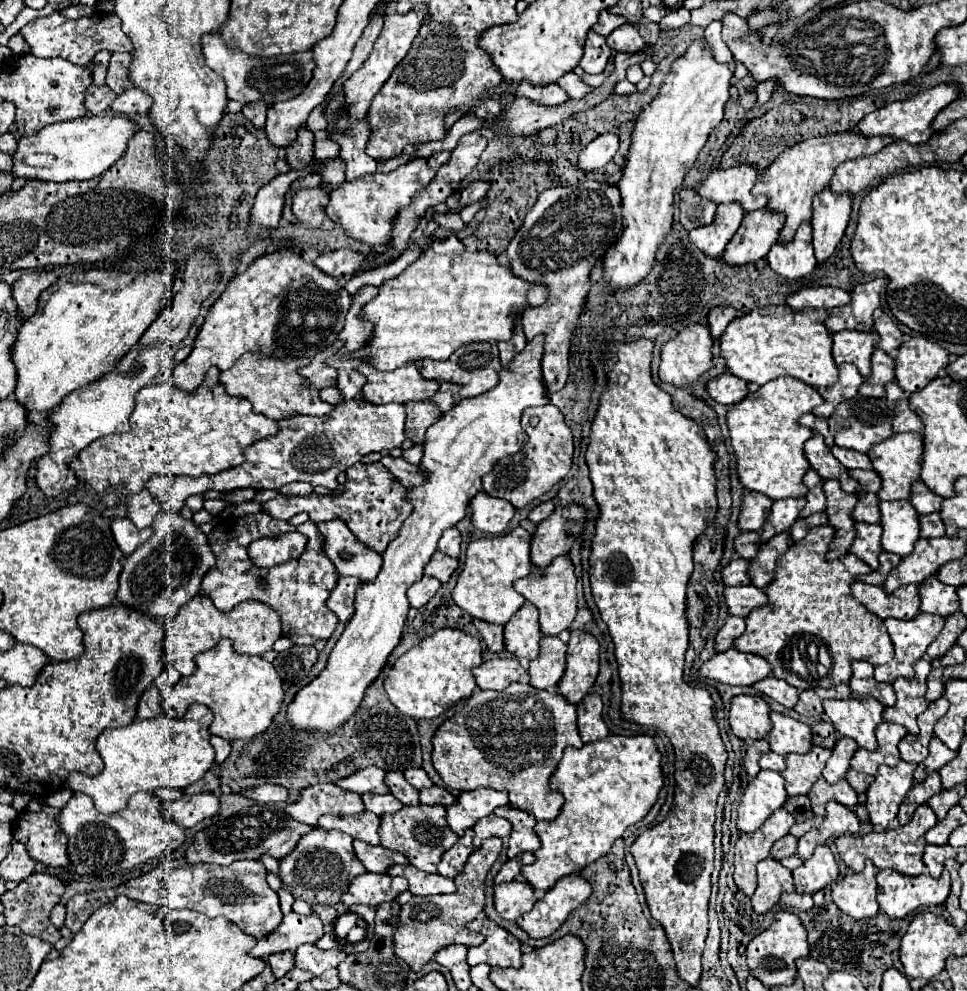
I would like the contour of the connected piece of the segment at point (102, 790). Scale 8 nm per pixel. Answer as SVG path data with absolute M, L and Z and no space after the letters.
M191 704L183 718L159 716L153 720L135 720L117 730L105 730L97 740L99 754L105 762L103 772L97 776L71 772L65 788L91 796L95 808L103 814L123 810L129 796L141 790L153 792L165 786L187 788L189 784L201 780L215 760L215 752L209 744L211 720L213 714L207 706Z

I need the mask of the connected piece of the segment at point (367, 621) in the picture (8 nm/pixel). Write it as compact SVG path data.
M535 336L527 342L525 350L521 350L511 364L501 370L497 388L477 398L459 400L427 430L423 458L419 462L425 482L407 490L407 500L413 506L413 512L403 522L397 538L391 540L387 550L381 554L383 566L379 576L369 584L361 582L355 600L355 614L335 644L325 670L301 688L289 704L287 718L295 728L335 732L357 710L365 688L385 668L389 654L401 640L407 620L407 588L423 576L423 568L437 550L437 540L443 530L465 518L469 500L481 490L481 478L491 472L499 458L515 454L525 446L527 436L519 424L521 412L529 406L549 402L541 374L541 338L543 336Z

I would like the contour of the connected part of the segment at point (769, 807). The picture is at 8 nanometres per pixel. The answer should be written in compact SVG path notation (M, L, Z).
M761 770L753 782L747 784L737 808L737 828L741 832L755 832L777 808L787 800L785 780L779 772Z

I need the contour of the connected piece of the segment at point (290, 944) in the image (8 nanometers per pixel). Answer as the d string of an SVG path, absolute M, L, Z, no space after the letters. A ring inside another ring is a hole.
M289 912L283 916L283 922L265 938L261 938L251 950L251 956L267 958L275 952L291 950L295 952L301 944L313 944L323 936L323 924L315 914L301 916L295 912Z

